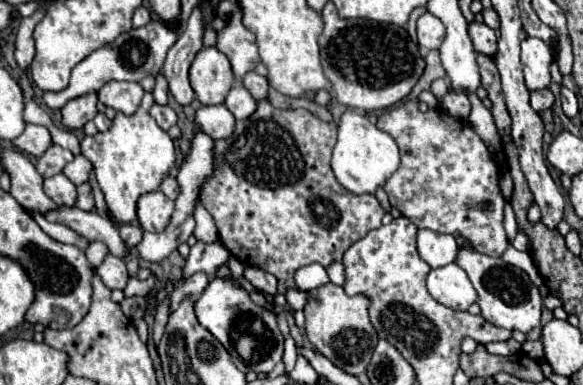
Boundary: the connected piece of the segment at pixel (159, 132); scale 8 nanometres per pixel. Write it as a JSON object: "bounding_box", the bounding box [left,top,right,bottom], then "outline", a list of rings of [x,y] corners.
{"bounding_box":[82,93,176,223],"outline":[[[144,93],[140,107],[134,115],[116,113],[112,127],[104,133],[82,139],[82,155],[88,157],[96,169],[98,185],[104,193],[106,205],[112,217],[120,223],[132,223],[136,219],[136,201],[142,193],[156,191],[160,181],[168,175],[170,167],[176,163],[174,145],[170,135],[156,125],[150,117],[150,107],[154,103],[152,93]]]}

